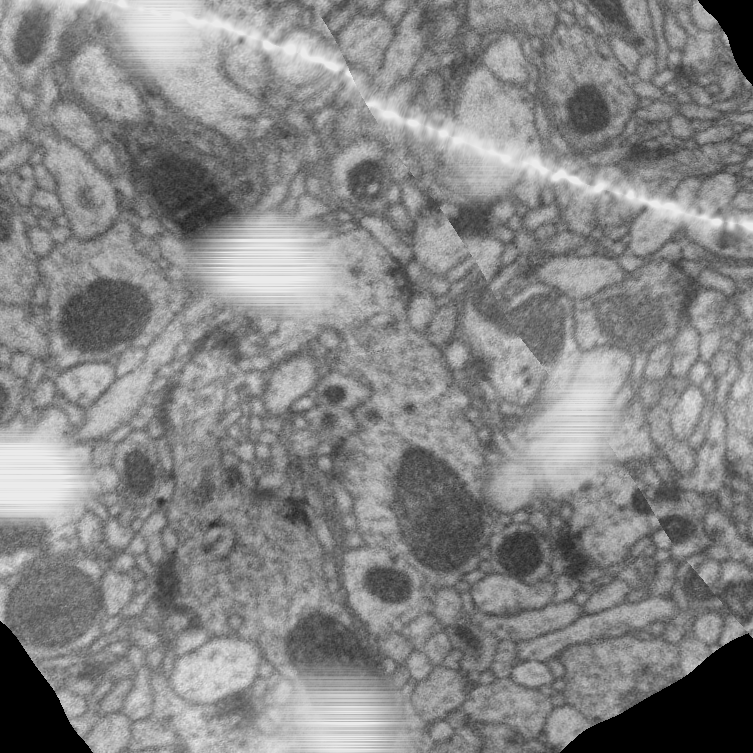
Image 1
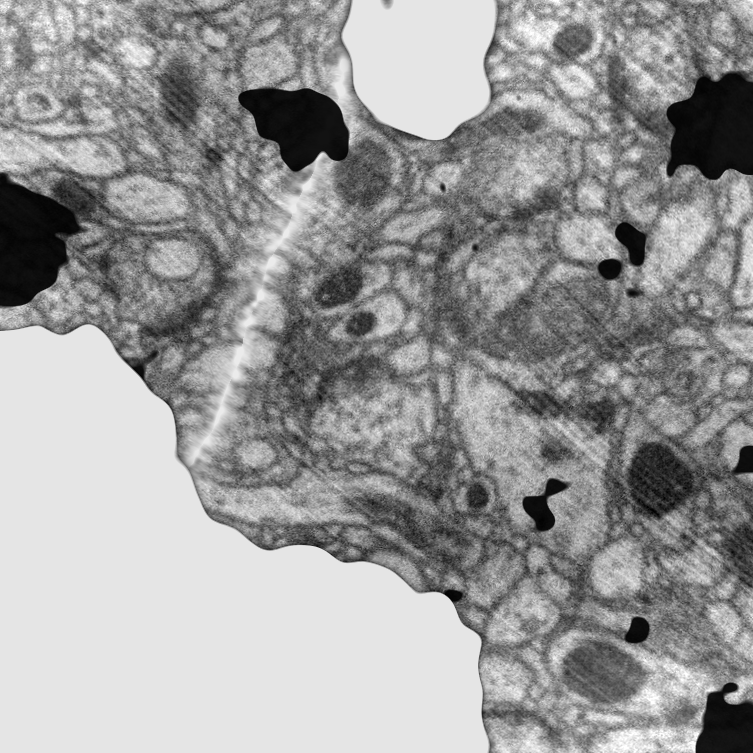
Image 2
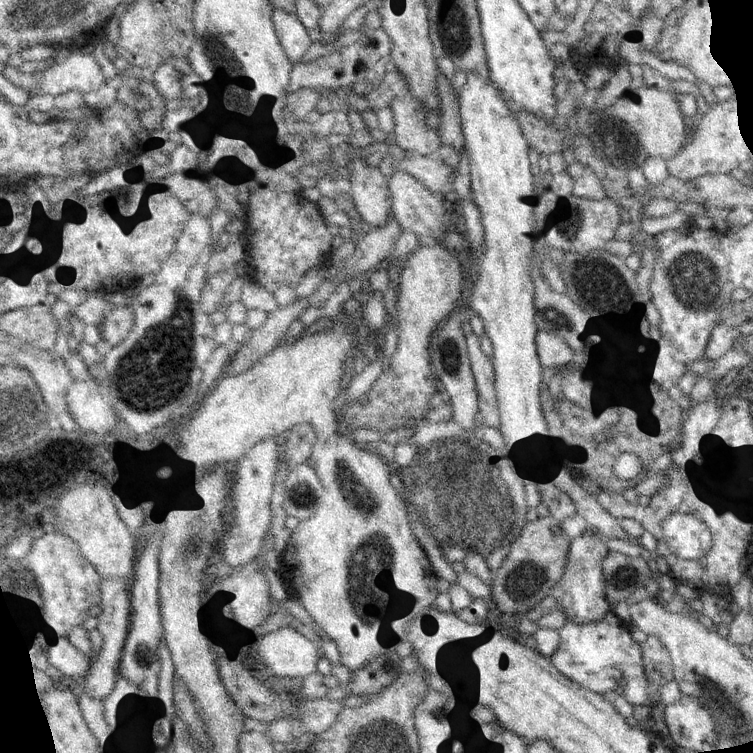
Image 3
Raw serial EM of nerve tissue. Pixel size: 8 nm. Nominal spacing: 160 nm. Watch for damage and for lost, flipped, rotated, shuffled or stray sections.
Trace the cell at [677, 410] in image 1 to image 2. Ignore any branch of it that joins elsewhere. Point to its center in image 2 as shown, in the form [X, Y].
[572, 80]

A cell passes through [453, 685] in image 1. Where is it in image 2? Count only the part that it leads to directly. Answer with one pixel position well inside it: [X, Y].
[263, 67]

